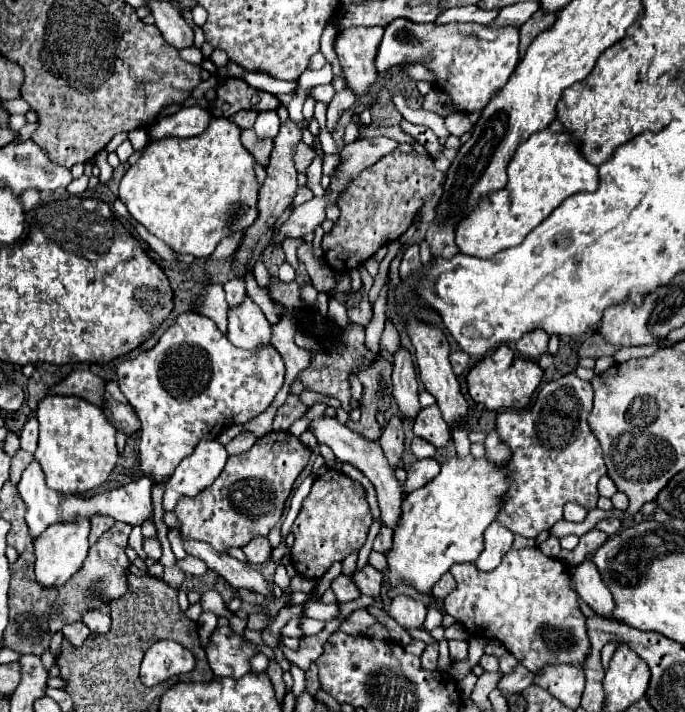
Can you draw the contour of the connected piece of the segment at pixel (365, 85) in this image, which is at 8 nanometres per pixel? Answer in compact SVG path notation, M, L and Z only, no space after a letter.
M347 27L339 29L335 53L341 61L349 89L363 99L367 89L379 79L375 75L375 47L383 37L383 27Z

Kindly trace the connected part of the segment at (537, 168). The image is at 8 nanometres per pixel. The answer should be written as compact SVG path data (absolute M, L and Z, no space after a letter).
M543 129L523 141L507 165L507 185L483 199L457 223L455 245L459 253L489 259L495 253L515 247L535 229L555 207L579 191L595 191L597 167L587 163L567 133Z

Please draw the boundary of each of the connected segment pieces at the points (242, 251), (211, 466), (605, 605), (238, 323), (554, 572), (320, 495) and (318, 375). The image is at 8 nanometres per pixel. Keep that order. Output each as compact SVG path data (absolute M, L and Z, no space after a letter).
M287 119L287 121L281 121L281 129L279 129L279 135L273 139L273 153L271 153L271 159L269 159L269 165L265 167L267 169L267 179L263 183L263 187L259 189L259 203L257 203L257 209L259 209L259 217L257 221L247 229L247 235L241 243L241 247L237 249L237 255L235 255L235 265L233 265L233 271L237 273L237 277L243 277L245 273L245 263L247 259L251 259L251 249L255 247L257 239L267 235L269 229L275 225L277 217L291 205L295 193L297 193L297 171L293 167L293 155L295 155L295 147L299 145L301 141L301 135L303 135L303 129L307 129L307 119L303 119L301 123L295 123L293 119Z
M203 441L195 451L179 463L165 485L163 509L173 511L179 499L195 497L219 477L227 461L227 451L219 441Z
M581 563L573 569L575 589L581 595L581 599L597 613L597 617L613 619L613 597L605 583L601 581L601 575L593 563Z
M245 297L245 301L237 309L229 309L227 339L235 347L249 351L271 345L271 325L265 319L263 311L249 297Z
M537 547L519 551L511 549L505 553L501 565L493 571L479 571L473 563L459 563L453 565L449 573L455 577L457 589L445 597L445 611L455 617L455 621L461 623L469 631L469 635L483 635L487 639L501 641L507 651L515 659L519 659L531 673L539 671L543 663L583 663L589 655L591 643L587 637L585 615L577 605L577 593L569 589L569 575L559 559L543 555Z
M329 469L319 475L311 487L311 493L301 505L301 511L293 523L295 545L291 549L291 563L299 575L315 581L335 561L343 561L349 553L359 551L367 539L371 527L371 511L365 499L361 483L349 479L337 469Z
M349 325L345 331L337 329L337 339L343 339L345 347L341 347L341 351L321 351L321 353L313 353L311 355L311 365L299 373L299 381L305 385L305 389L311 389L311 391L317 391L317 393L323 393L323 395L331 395L331 397L337 397L343 405L345 411L351 411L351 383L349 383L349 377L353 373L359 373L363 371L365 367L369 367L373 361L375 361L375 355L373 351L369 351L365 347L365 329L361 325Z

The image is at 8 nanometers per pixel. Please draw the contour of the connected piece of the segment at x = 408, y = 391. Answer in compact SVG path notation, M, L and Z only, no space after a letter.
M399 349L393 357L393 399L405 419L415 419L421 411L417 397L417 377L411 353Z

